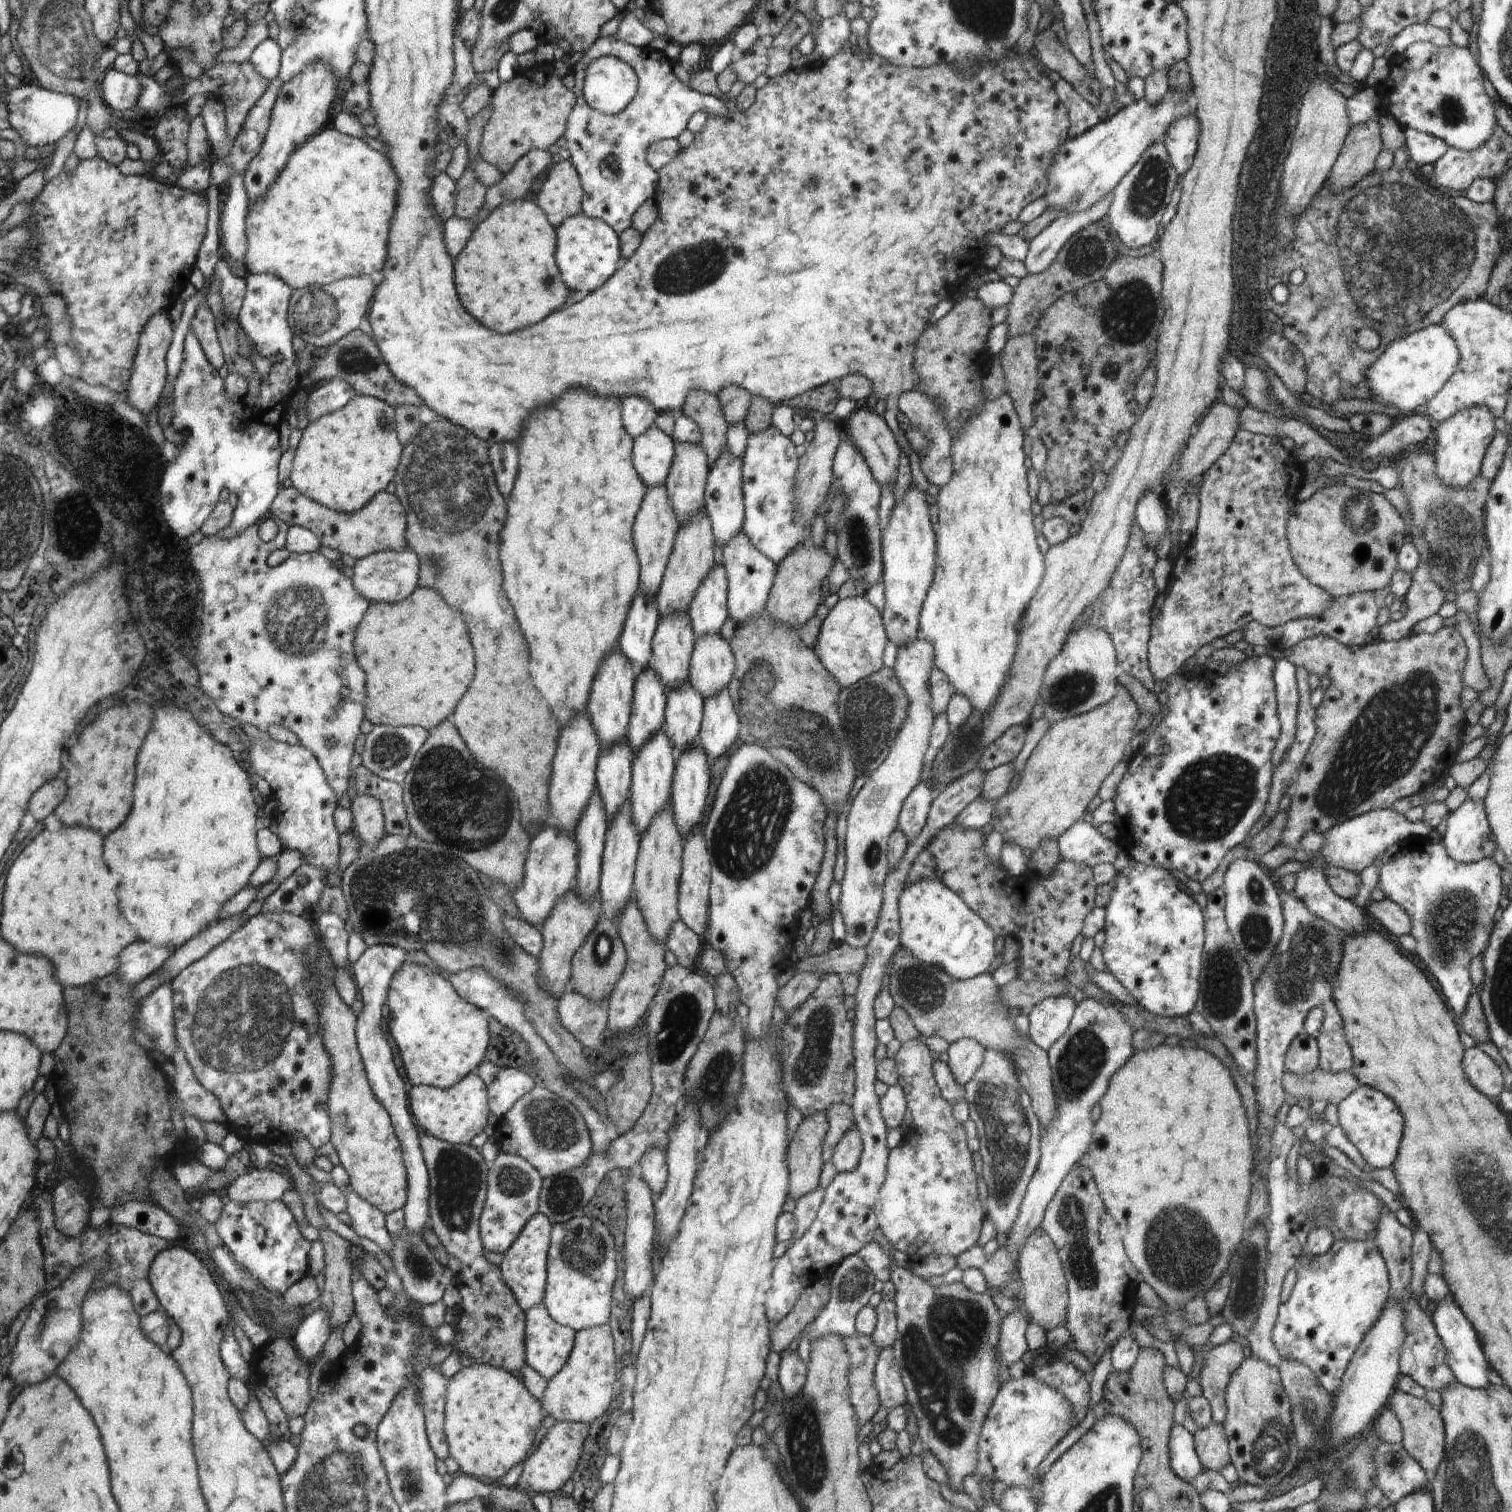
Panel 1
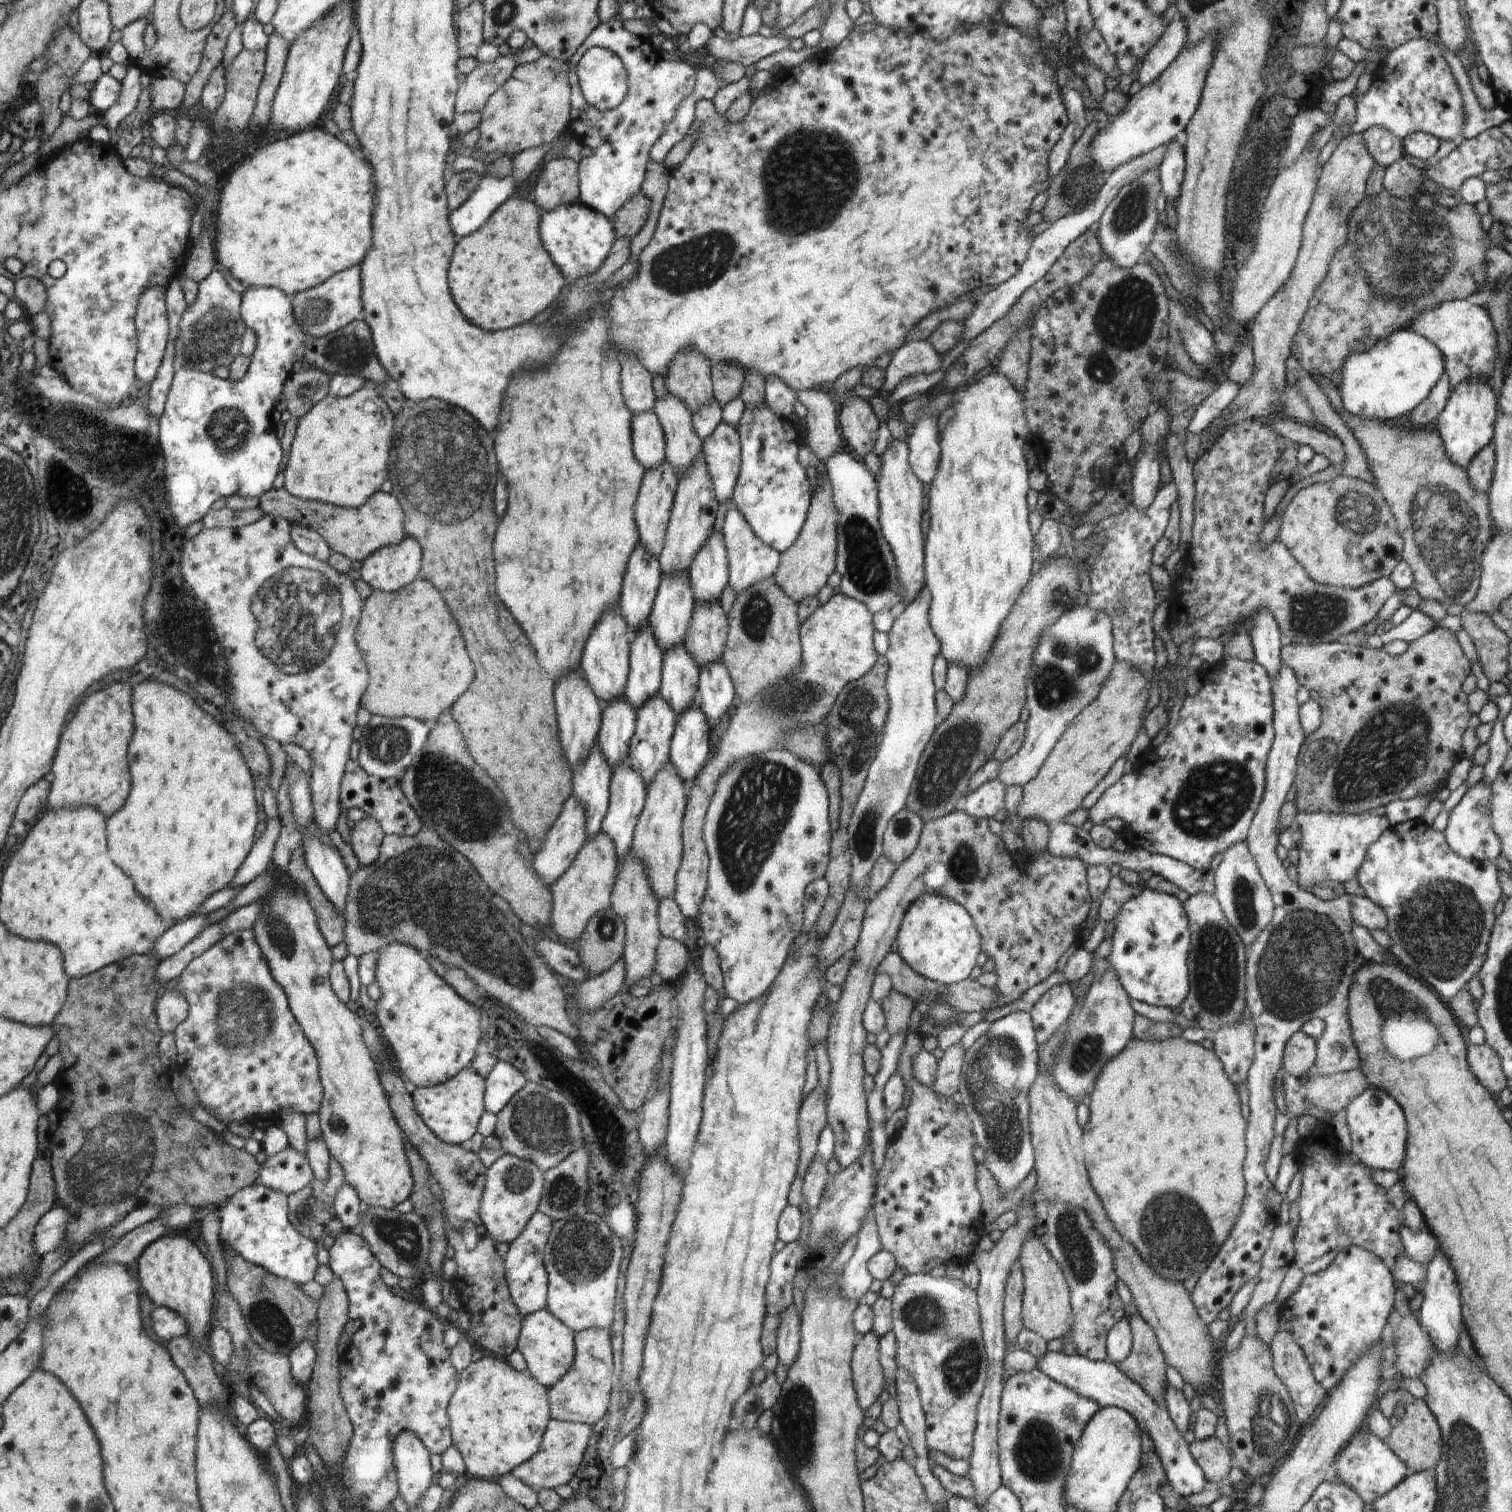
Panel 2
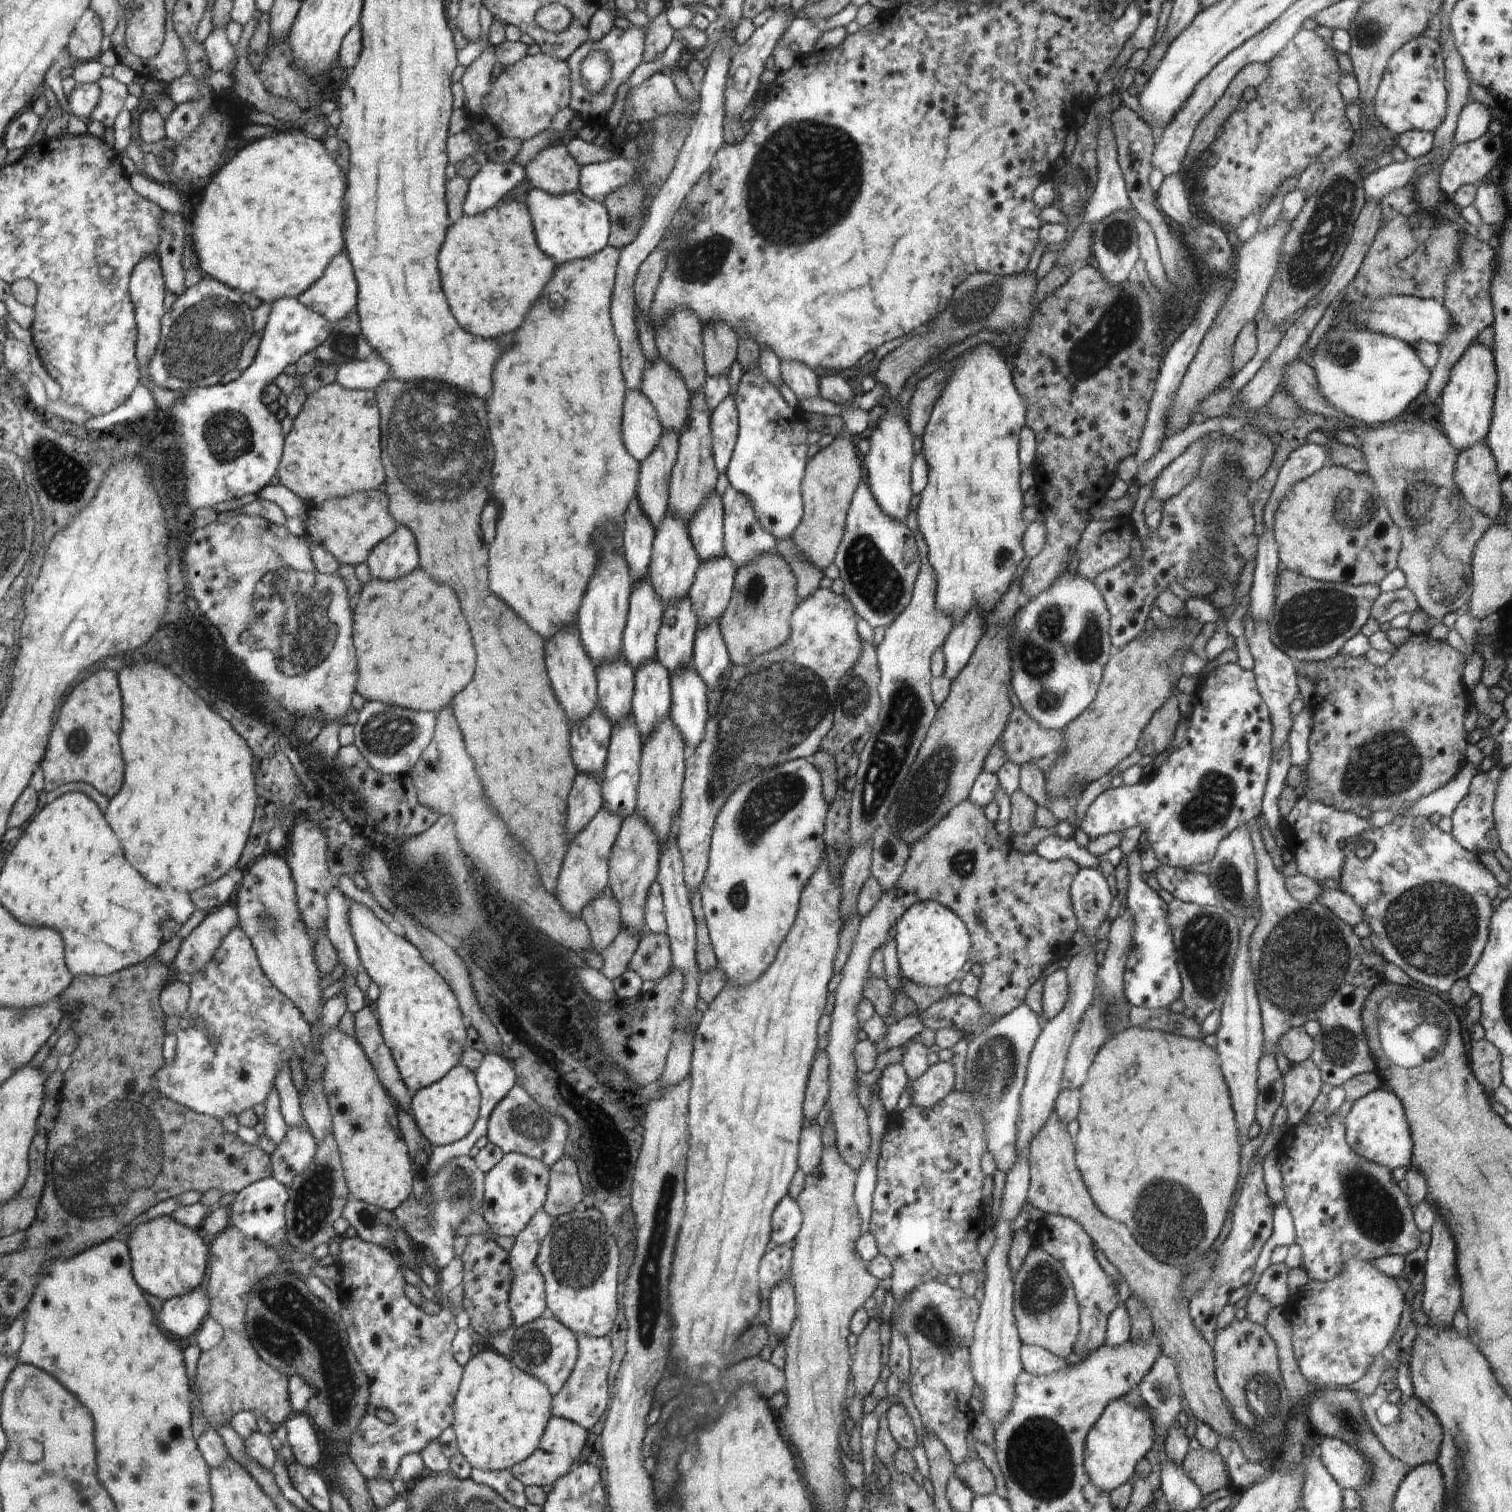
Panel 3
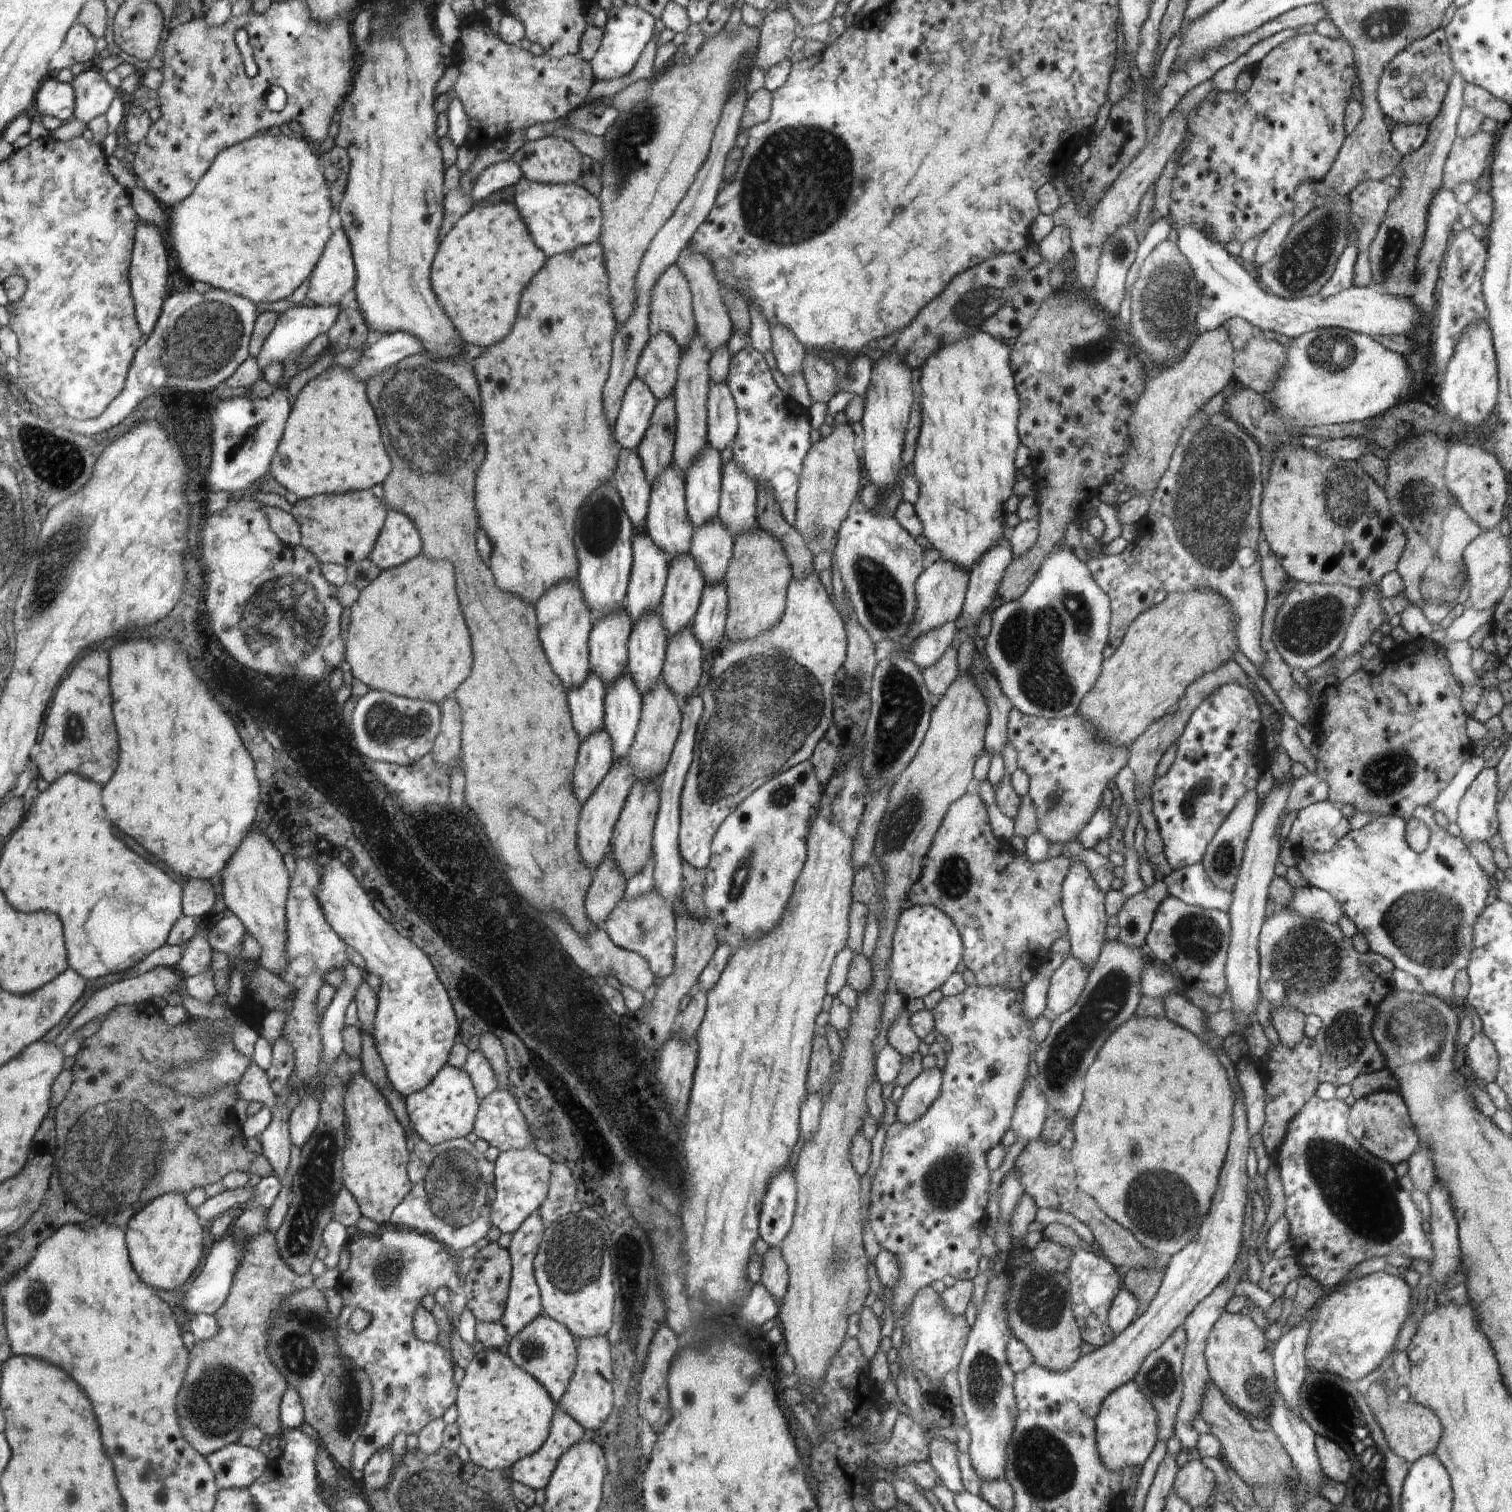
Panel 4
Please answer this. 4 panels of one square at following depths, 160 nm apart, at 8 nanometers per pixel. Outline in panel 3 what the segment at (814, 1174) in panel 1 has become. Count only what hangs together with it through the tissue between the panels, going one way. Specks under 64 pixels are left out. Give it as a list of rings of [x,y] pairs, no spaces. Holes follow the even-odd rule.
[[[826,1051],[817,1052],[812,1067],[811,1080],[807,1088],[807,1100],[804,1103],[804,1116],[808,1122],[816,1121],[818,1112],[829,1096],[829,1058]]]

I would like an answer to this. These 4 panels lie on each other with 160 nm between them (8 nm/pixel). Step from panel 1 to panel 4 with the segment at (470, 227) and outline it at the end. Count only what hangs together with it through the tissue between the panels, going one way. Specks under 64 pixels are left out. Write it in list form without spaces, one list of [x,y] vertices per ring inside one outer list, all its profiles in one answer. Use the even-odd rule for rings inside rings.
[[[512,159],[495,163],[479,174],[471,198],[473,201],[484,200],[502,188],[515,185],[522,177],[521,168]]]

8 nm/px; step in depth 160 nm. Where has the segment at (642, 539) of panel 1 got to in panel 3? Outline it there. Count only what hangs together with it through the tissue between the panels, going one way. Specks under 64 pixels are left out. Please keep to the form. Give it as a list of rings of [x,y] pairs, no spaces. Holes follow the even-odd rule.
[[[664,429],[662,438],[648,458],[639,462],[638,494],[642,510],[649,516],[655,528],[660,525],[669,510],[669,484],[677,452],[679,434],[674,429]]]

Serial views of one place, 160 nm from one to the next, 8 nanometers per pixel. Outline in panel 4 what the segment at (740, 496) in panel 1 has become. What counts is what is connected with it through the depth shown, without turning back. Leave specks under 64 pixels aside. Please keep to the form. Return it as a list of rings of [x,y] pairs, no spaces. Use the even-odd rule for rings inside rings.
[[[726,382],[711,384],[708,396],[708,438],[716,450],[724,450],[739,428],[739,422],[736,422],[739,412],[736,412],[730,391]]]

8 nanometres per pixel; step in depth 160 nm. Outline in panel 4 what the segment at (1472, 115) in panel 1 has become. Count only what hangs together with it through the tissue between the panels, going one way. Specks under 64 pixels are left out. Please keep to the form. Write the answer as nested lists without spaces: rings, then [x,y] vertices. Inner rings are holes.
[[[1445,29],[1433,30],[1428,36],[1414,41],[1408,45],[1408,48],[1399,52],[1383,70],[1377,88],[1377,99],[1382,112],[1392,125],[1400,124],[1400,122],[1405,125],[1416,124],[1418,122],[1428,126],[1440,112],[1449,82],[1452,80],[1455,71]]]

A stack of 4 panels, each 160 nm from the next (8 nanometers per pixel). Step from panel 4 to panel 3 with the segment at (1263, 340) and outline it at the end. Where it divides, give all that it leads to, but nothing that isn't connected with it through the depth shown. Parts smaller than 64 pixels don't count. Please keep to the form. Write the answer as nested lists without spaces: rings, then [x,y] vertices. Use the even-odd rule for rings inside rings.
[[[1300,359],[1290,361],[1283,368],[1279,388],[1292,397],[1300,409],[1346,421],[1349,424],[1349,430],[1361,438],[1360,450],[1364,453],[1367,462],[1368,475],[1373,478],[1380,498],[1400,531],[1401,549],[1397,558],[1397,568],[1404,573],[1405,587],[1409,588],[1416,597],[1419,609],[1439,622],[1449,612],[1455,611],[1458,616],[1465,614],[1467,612],[1465,607],[1473,591],[1471,583],[1473,581],[1471,568],[1473,550],[1494,521],[1480,509],[1468,503],[1456,486],[1453,472],[1457,452],[1448,437],[1423,421],[1392,420],[1384,424],[1367,425],[1346,417],[1318,392],[1312,367]]]

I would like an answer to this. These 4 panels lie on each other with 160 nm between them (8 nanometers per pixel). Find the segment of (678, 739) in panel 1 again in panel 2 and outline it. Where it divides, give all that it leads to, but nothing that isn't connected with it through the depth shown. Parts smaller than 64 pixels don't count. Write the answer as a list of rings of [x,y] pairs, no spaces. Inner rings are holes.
[[[672,647],[663,653],[662,684],[659,694],[678,715],[690,710],[698,699],[699,665],[686,647]]]

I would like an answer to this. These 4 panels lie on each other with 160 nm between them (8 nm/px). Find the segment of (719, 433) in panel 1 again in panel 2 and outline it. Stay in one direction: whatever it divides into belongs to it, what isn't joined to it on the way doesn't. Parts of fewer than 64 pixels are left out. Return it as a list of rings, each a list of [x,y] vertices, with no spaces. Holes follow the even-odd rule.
[[[700,351],[678,354],[665,376],[668,393],[680,397],[694,414],[713,398],[711,362]]]

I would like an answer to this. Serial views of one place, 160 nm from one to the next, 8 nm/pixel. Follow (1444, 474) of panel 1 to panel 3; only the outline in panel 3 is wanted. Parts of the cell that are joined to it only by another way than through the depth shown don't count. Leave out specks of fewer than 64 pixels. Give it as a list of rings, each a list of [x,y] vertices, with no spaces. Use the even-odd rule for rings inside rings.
[[[1479,342],[1467,346],[1463,355],[1451,368],[1449,381],[1443,388],[1440,423],[1456,452],[1482,443],[1491,425],[1494,397],[1497,387],[1497,370],[1493,351]]]

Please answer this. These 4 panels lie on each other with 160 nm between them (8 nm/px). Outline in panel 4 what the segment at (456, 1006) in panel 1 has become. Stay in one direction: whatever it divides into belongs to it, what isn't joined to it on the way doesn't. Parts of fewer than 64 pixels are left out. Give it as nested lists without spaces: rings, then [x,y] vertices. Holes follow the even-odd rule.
[[[330,860],[326,866],[322,866],[320,872],[322,872],[322,884],[320,884],[318,900],[328,922],[347,943],[347,946],[356,950],[364,958],[366,973],[374,973],[380,977],[381,988],[377,993],[379,1006],[371,1035],[375,1040],[380,1060],[386,1067],[388,1080],[401,1095],[407,1097],[430,1086],[440,1070],[444,1068],[444,1064],[448,1064],[449,1056],[454,1048],[454,1038],[458,1036],[458,1020],[454,1016],[450,998],[448,998],[442,982],[438,980],[427,953],[409,938],[400,936],[374,910],[367,891],[359,883],[359,880],[354,878],[351,869],[346,870],[346,866],[340,860]]]

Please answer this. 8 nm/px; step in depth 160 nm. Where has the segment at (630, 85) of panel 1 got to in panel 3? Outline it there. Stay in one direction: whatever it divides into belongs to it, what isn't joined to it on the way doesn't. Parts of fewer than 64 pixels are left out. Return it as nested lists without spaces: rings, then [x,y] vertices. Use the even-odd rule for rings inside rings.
[[[592,50],[580,65],[581,79],[587,90],[597,96],[602,86],[604,87],[610,79],[611,67],[606,53]]]

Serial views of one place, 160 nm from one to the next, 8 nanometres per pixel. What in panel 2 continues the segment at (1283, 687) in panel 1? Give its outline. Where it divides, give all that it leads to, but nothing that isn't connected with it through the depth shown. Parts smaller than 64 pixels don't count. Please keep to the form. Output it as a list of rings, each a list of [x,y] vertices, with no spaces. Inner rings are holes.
[[[1268,607],[1258,609],[1252,617],[1253,627],[1250,631],[1251,643],[1254,651],[1253,660],[1275,679],[1281,667],[1281,644],[1279,626],[1272,611]]]

